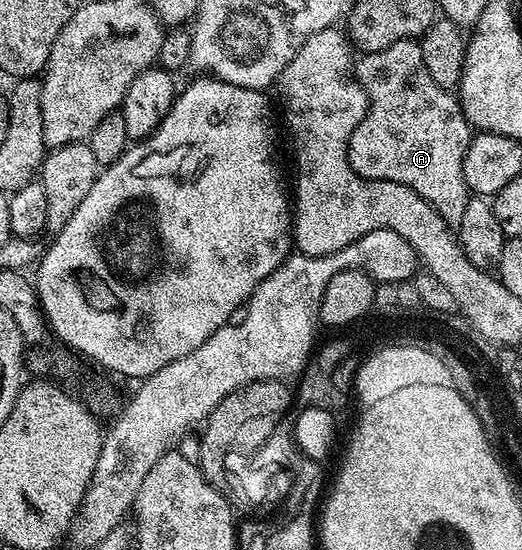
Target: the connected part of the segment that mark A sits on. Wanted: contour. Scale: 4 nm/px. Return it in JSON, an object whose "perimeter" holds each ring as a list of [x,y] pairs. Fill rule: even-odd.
{"perimeter":[[[407,39],[381,51],[361,54],[354,63],[354,78],[366,93],[368,112],[360,124],[352,128],[348,142],[350,165],[364,179],[394,181],[414,189],[414,193],[428,202],[449,225],[460,224],[470,198],[466,177],[462,177],[462,161],[466,161],[466,149],[474,131],[460,108],[459,98],[453,92],[442,89],[442,85],[430,77],[426,61],[422,61],[419,42]]]}

